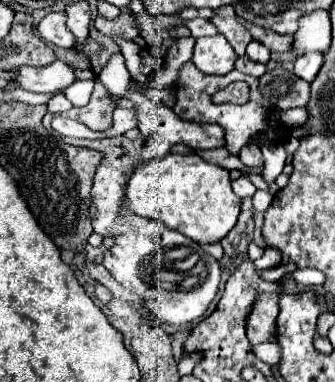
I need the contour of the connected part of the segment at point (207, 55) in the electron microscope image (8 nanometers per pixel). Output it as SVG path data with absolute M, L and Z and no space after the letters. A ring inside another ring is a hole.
M215 34L209 38L197 38L193 64L205 74L227 74L233 70L237 60L235 50L225 40L223 34Z

